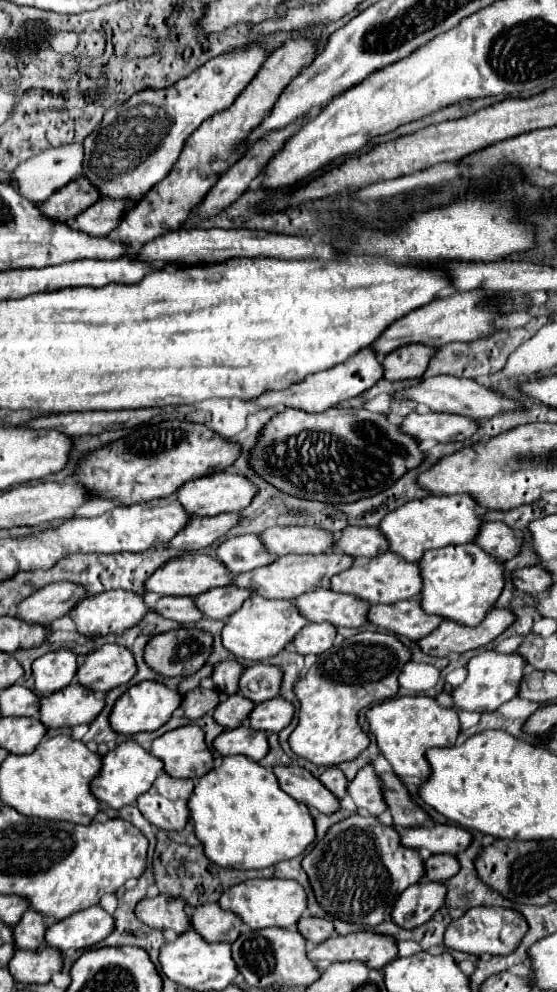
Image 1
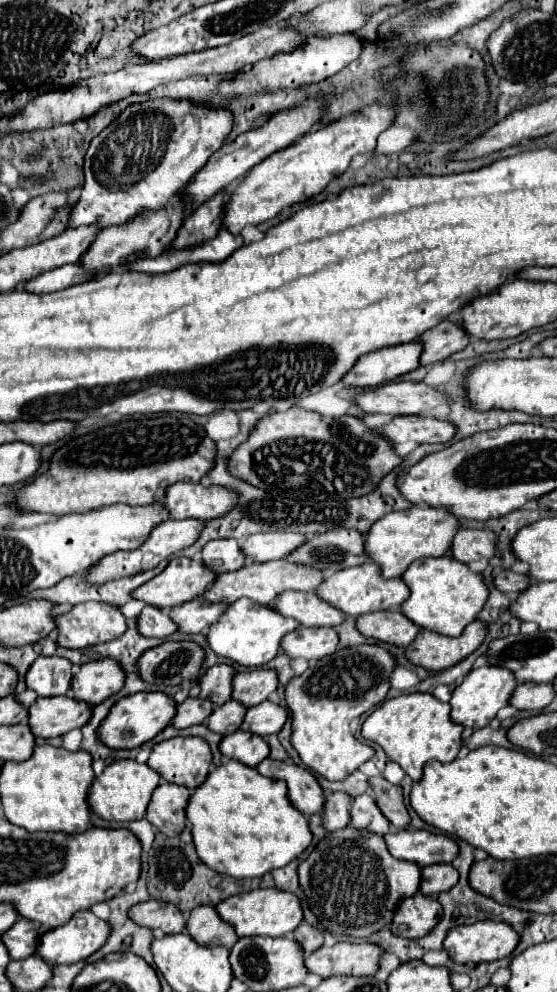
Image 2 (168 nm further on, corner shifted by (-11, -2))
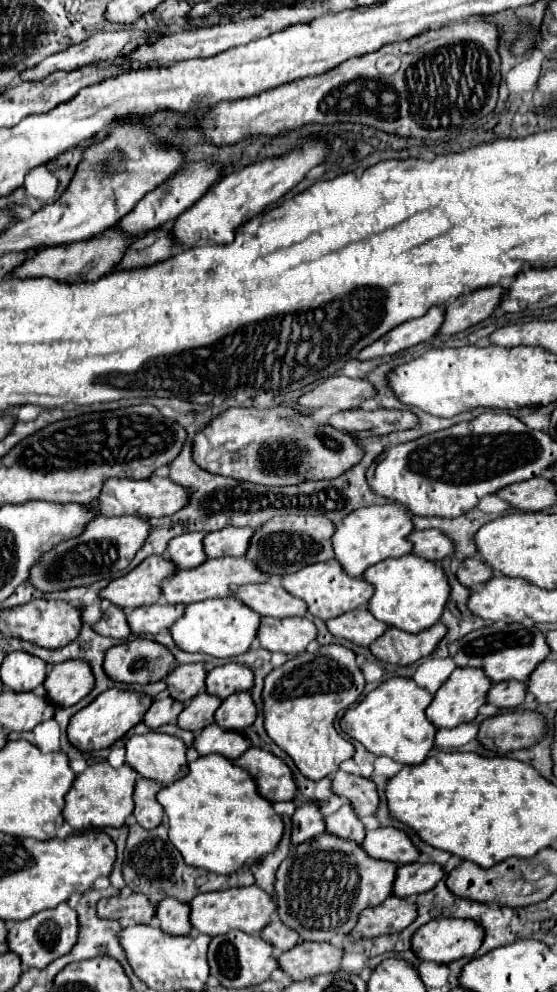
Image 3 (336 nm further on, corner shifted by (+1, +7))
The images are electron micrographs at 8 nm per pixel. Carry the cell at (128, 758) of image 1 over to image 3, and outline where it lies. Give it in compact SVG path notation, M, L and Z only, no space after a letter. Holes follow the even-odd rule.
M104 761L86 767L86 771L74 779L74 785L66 795L66 807L62 811L64 821L72 827L74 833L84 833L88 829L122 827L128 815L134 811L132 793L134 793L136 777L138 777L136 771L128 765L114 769Z

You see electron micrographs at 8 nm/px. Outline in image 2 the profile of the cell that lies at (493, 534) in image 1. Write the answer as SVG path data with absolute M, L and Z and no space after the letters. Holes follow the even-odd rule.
M462 528L454 536L452 556L468 564L474 572L484 570L492 556L496 556L496 536L488 530Z

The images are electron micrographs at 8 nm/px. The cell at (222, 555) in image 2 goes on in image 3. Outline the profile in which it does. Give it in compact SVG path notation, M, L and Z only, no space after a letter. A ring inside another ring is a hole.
M204 531L184 533L168 543L166 553L168 553L168 559L176 565L176 569L194 569L206 561L204 547L202 547L204 535L206 535Z

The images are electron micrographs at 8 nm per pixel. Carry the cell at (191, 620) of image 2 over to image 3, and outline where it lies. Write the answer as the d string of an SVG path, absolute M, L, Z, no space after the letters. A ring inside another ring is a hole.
M146 605L146 607L136 607L126 613L128 625L132 635L156 635L162 629L168 629L172 621L182 617L184 605Z

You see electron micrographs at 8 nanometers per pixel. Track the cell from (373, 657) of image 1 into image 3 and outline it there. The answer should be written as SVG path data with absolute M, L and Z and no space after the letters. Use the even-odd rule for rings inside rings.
M326 645L320 647L318 653L300 653L296 657L290 657L282 667L272 669L266 679L264 679L264 689L262 689L262 711L264 711L264 729L268 737L282 749L286 751L294 765L300 769L300 773L306 779L318 781L324 779L332 773L338 771L340 763L350 759L354 755L354 747L348 739L338 735L334 729L334 719L340 709L350 707L356 703L364 689L364 677L360 667L356 665L356 655L342 647L342 645Z

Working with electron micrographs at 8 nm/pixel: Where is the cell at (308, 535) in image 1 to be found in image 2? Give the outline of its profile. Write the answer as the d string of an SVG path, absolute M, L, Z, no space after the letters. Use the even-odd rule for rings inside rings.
M264 532L248 536L248 540L242 544L242 550L250 562L268 562L286 558L288 552L300 548L304 540L308 538L294 532Z

